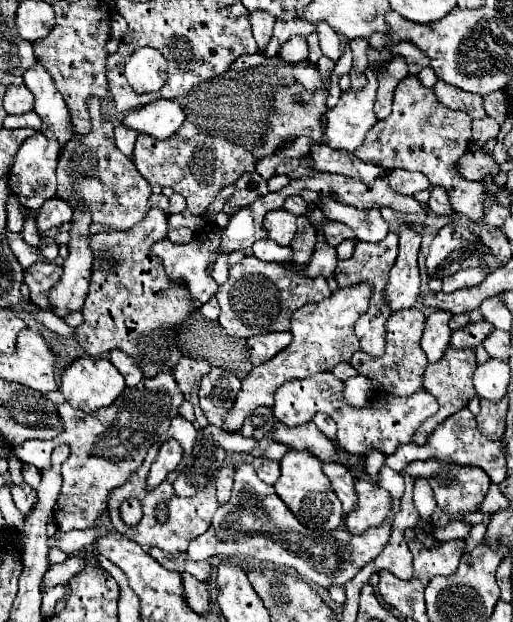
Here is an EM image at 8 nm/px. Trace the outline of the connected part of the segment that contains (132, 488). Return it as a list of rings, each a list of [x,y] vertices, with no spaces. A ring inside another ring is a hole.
[[[161,441],[155,443],[155,445],[149,449],[149,455],[145,457],[143,465],[141,465],[121,487],[115,487],[115,489],[113,489],[113,495],[109,495],[109,499],[107,499],[107,511],[109,511],[109,521],[111,521],[111,525],[115,527],[115,531],[119,531],[121,535],[125,535],[125,537],[129,537],[129,539],[135,539],[145,551],[149,551],[151,547],[159,547],[159,549],[165,551],[165,553],[177,555],[177,553],[181,553],[181,537],[187,537],[189,543],[191,543],[193,539],[197,539],[199,535],[203,535],[203,533],[209,529],[211,517],[213,517],[213,513],[217,511],[219,503],[217,503],[217,497],[215,497],[215,483],[213,483],[213,481],[209,481],[209,483],[205,485],[205,489],[201,489],[201,491],[199,491],[197,495],[193,495],[193,497],[183,497],[183,499],[181,499],[181,497],[175,497],[175,495],[173,495],[173,481],[177,479],[179,471],[173,471],[155,491],[147,491],[147,489],[145,489],[145,481],[147,481],[149,465],[153,463],[153,459],[155,459],[155,455],[157,455],[159,445],[161,445]],[[129,497],[137,497],[137,499],[141,501],[141,505],[143,505],[143,519],[141,519],[141,523],[135,525],[135,527],[127,527],[127,525],[121,521],[121,517],[119,517],[119,505],[121,505],[125,499],[129,499]],[[159,501],[165,501],[165,503],[169,505],[169,521],[167,521],[167,523],[159,523],[159,521],[155,519],[155,507],[157,507]]]

